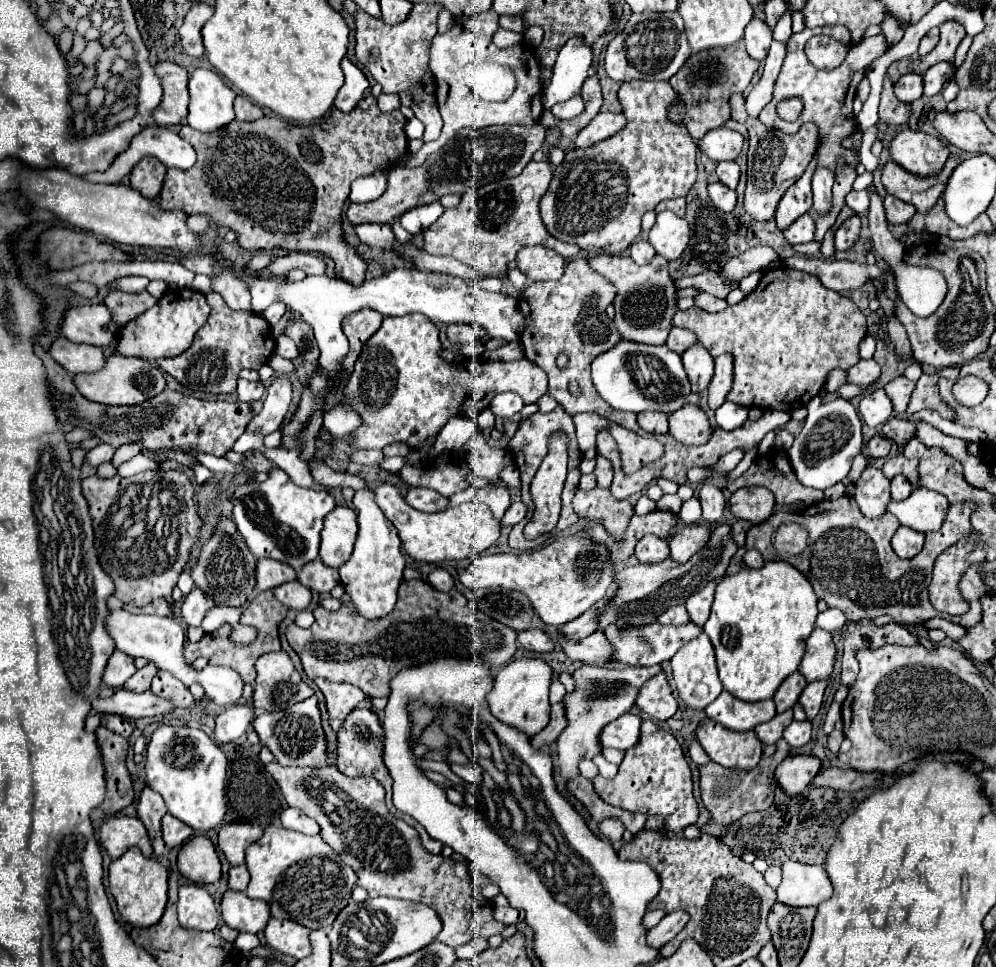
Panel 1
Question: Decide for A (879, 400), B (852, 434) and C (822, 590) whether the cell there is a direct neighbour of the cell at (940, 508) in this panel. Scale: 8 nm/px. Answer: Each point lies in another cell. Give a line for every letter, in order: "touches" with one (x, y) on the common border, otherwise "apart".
A: apart
B: apart
C: touches (943, 522)

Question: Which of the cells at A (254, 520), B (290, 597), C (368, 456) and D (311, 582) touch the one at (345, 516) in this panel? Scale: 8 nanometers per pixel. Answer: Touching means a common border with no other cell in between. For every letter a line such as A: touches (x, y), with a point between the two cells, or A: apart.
A: touches (329, 512)
B: apart
C: apart
D: touches (327, 565)

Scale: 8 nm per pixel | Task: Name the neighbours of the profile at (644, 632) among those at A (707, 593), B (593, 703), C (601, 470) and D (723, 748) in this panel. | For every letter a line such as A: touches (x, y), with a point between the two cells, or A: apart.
A: touches (696, 623)
B: touches (633, 665)
C: apart
D: apart

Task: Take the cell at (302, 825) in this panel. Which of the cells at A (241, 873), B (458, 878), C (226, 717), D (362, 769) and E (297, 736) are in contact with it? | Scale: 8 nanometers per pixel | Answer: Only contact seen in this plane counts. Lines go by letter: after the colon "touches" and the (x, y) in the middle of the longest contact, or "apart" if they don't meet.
A: apart
B: touches (307, 815)
C: apart
D: apart
E: apart

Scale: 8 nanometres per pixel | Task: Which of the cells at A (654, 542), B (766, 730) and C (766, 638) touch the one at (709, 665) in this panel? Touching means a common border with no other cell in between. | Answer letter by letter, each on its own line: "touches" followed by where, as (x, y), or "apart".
A: apart
B: apart
C: touches (715, 659)

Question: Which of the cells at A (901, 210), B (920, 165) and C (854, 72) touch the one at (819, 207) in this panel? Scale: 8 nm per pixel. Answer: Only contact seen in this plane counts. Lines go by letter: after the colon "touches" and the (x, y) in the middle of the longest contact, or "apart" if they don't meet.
A: apart
B: apart
C: touches (827, 169)

